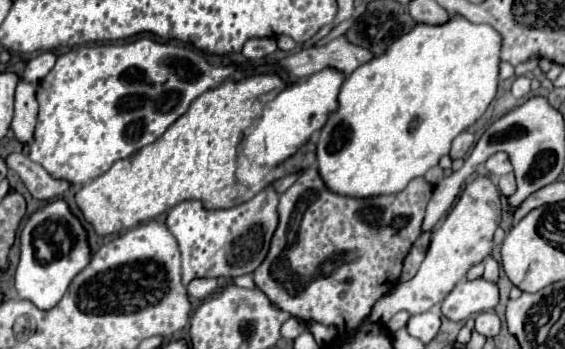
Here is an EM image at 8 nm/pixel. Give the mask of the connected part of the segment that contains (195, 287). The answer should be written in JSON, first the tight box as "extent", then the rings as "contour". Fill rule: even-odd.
{"extent":[187,277,217,299],"contour":[[[207,277],[193,279],[193,281],[187,285],[189,295],[195,297],[195,299],[205,299],[205,297],[209,297],[215,289],[217,289],[217,281],[215,281],[215,279],[207,279]]]}

